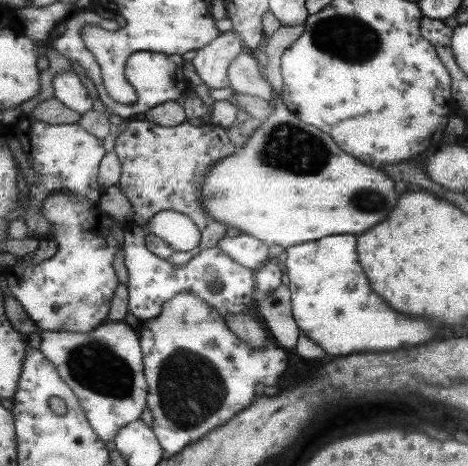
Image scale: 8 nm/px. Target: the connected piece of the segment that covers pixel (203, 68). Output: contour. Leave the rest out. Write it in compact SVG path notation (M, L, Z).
M233 31L222 33L207 47L197 51L193 58L195 71L210 89L225 89L230 87L228 69L233 60L245 52L244 42Z

